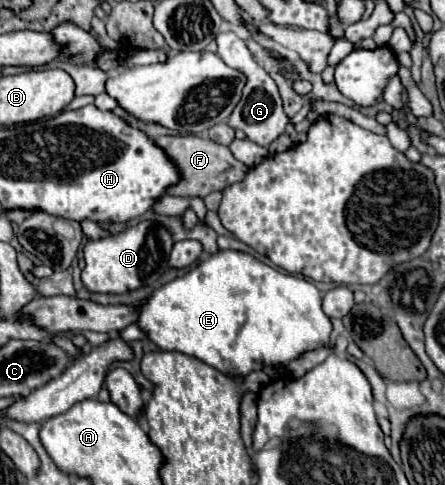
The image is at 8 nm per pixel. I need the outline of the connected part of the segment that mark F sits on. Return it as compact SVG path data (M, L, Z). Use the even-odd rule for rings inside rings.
M159 136L153 140L177 166L179 182L169 186L165 194L169 196L199 196L205 198L213 190L223 190L227 184L239 182L249 168L243 170L245 164L235 160L227 146L221 146L213 140L199 138L199 136Z

